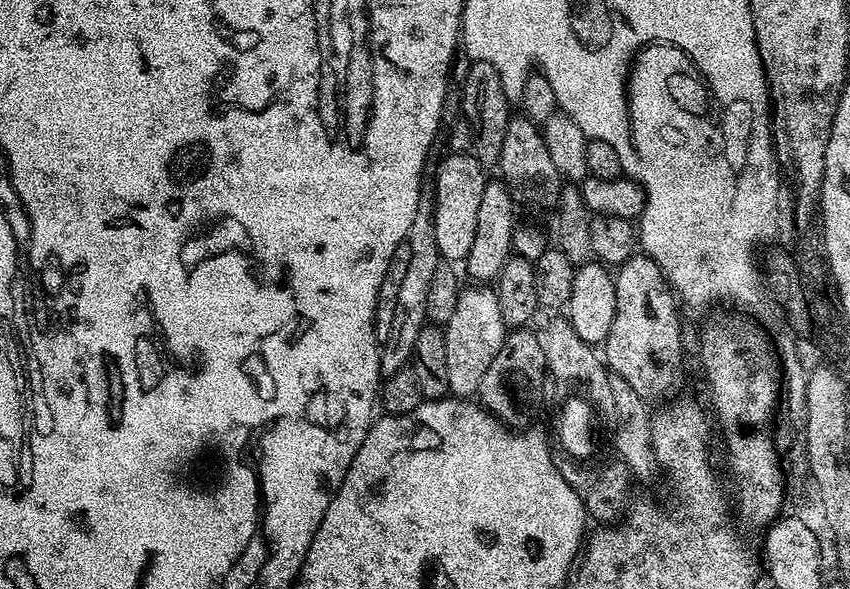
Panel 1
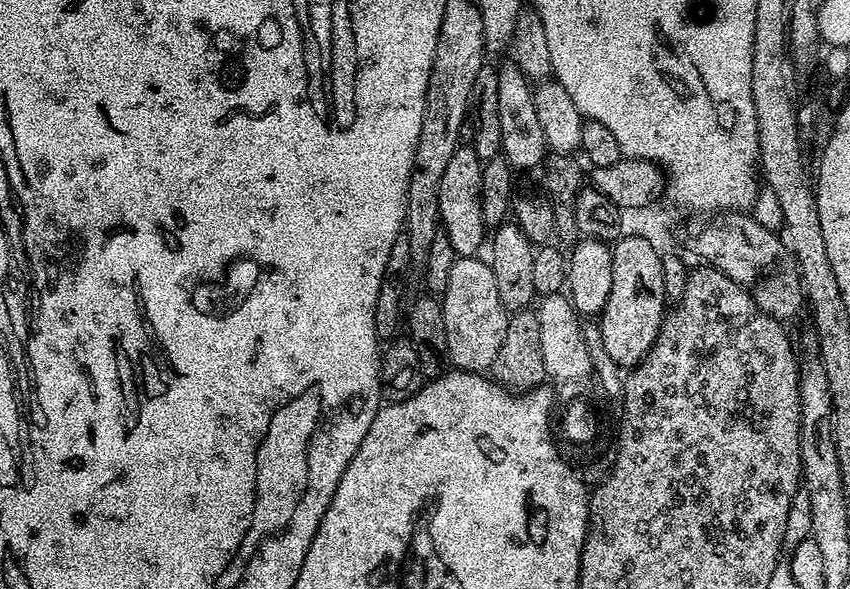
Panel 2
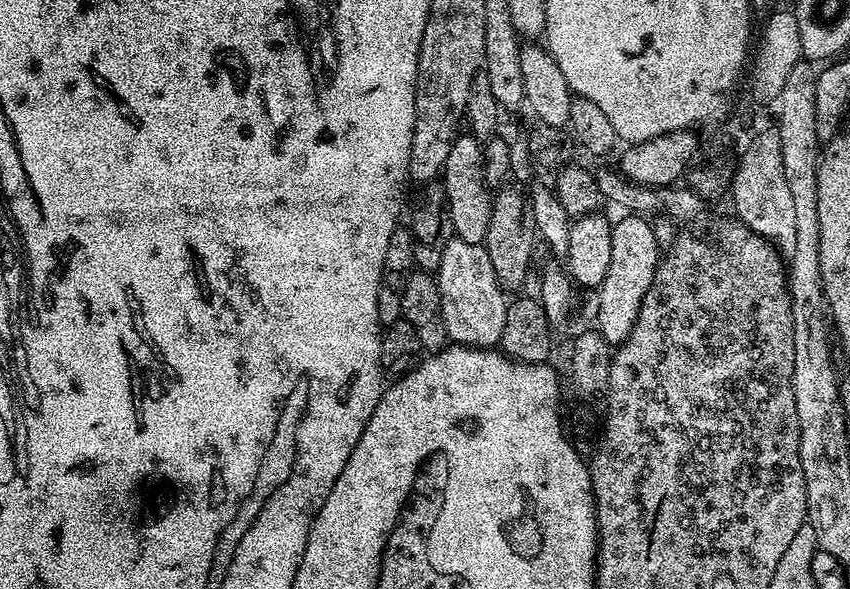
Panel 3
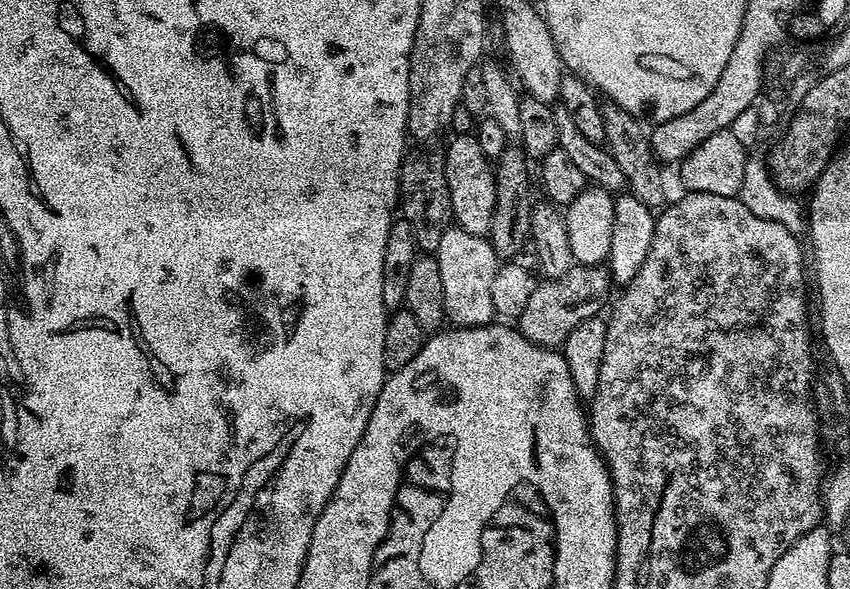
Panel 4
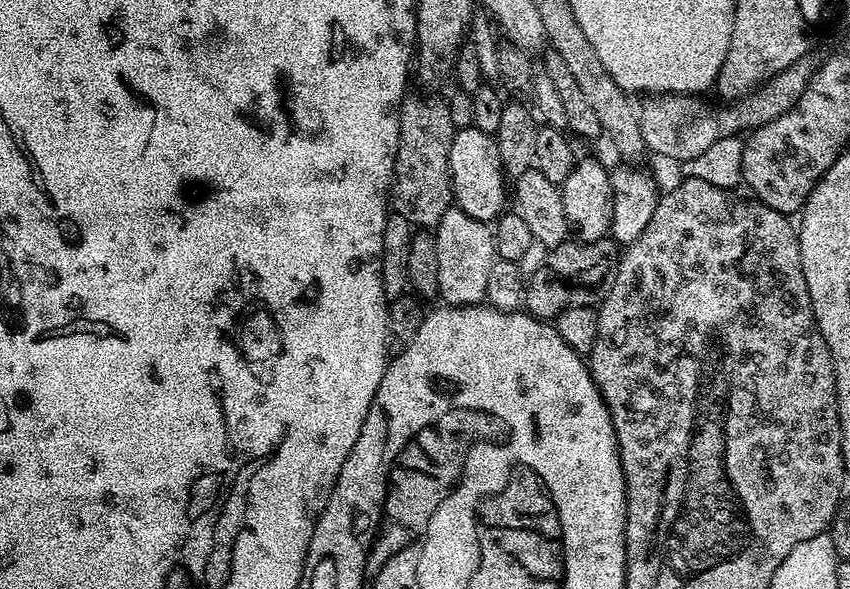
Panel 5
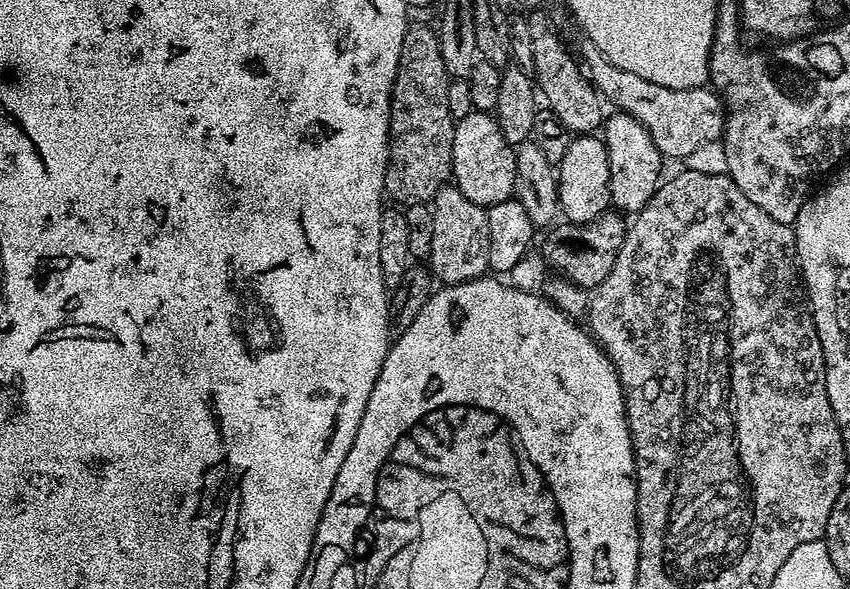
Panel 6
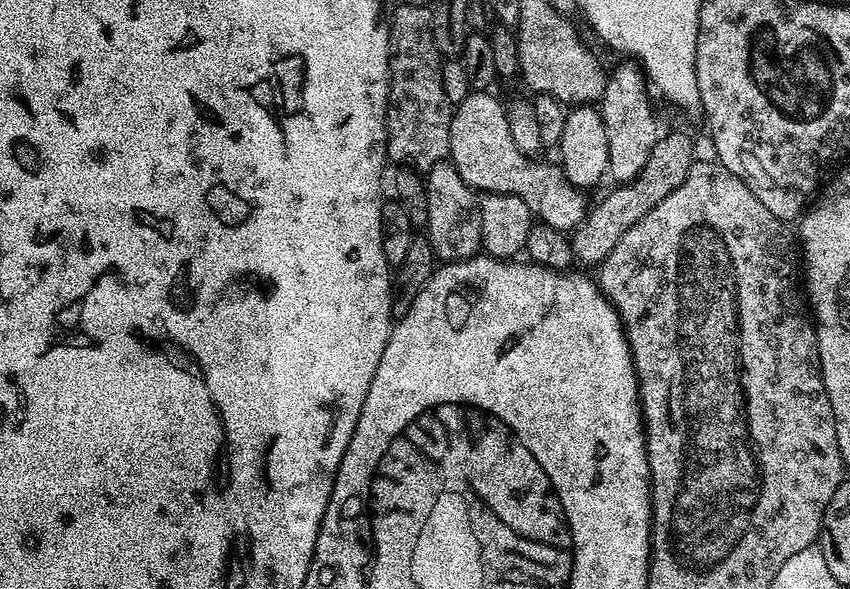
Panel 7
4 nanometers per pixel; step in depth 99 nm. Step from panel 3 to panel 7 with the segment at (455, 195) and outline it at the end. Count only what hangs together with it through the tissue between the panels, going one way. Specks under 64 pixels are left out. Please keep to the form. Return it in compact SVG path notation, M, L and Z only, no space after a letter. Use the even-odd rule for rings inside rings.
M472 90L461 104L455 105L450 126L450 163L458 170L458 174L462 174L462 182L469 184L477 193L501 192L522 198L522 202L530 206L533 217L539 223L565 234L571 233L588 215L590 204L589 201L584 201L585 193L565 180L564 169L559 163L543 164L543 159L540 158L531 160L529 156L522 154L522 150L518 150L518 146L514 146L507 119L502 115L502 104L500 108L499 102L491 96L492 94L488 90Z

